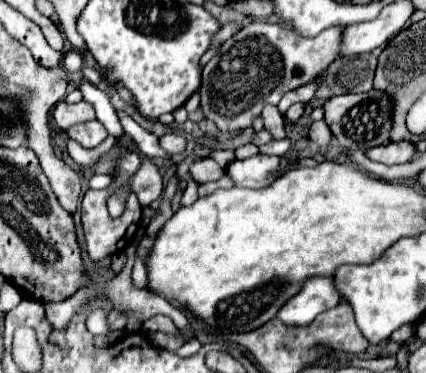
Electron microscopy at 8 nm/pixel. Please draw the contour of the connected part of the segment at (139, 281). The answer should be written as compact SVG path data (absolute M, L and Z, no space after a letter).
M135 256L135 264L133 264L133 284L137 288L145 288L145 284L147 284L147 270L139 256Z

